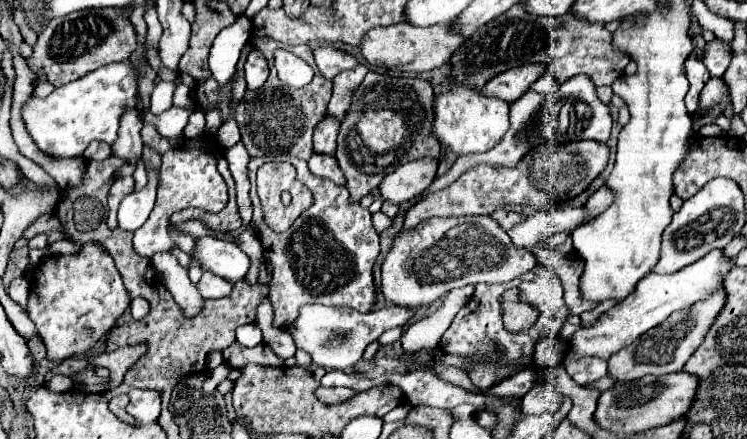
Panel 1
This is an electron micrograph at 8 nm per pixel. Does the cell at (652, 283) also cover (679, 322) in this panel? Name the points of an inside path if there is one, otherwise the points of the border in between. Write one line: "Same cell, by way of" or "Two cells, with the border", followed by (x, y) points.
Two cells, with the border (651, 330), (659, 326), (659, 324), (665, 323), (665, 320), (668, 320), (669, 316), (672, 316), (675, 312), (688, 311), (689, 308), (700, 303)

